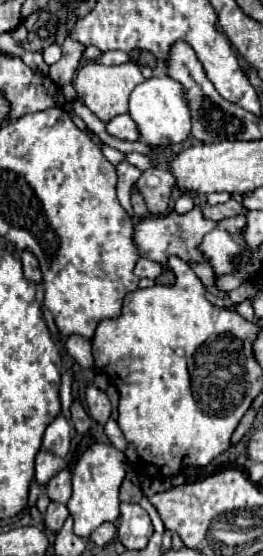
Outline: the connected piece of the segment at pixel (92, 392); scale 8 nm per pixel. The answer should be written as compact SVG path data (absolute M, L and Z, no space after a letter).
M89 385L85 391L85 401L87 401L87 409L89 415L97 421L97 423L107 423L107 419L111 417L111 403L107 399L107 395L103 391L99 391L97 387Z

